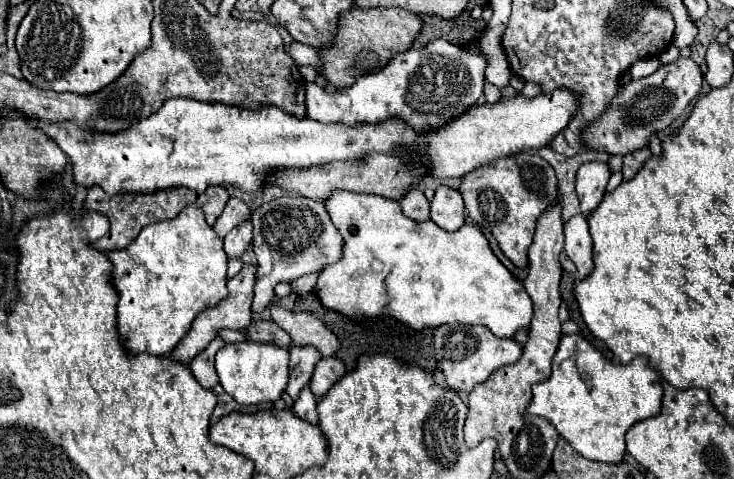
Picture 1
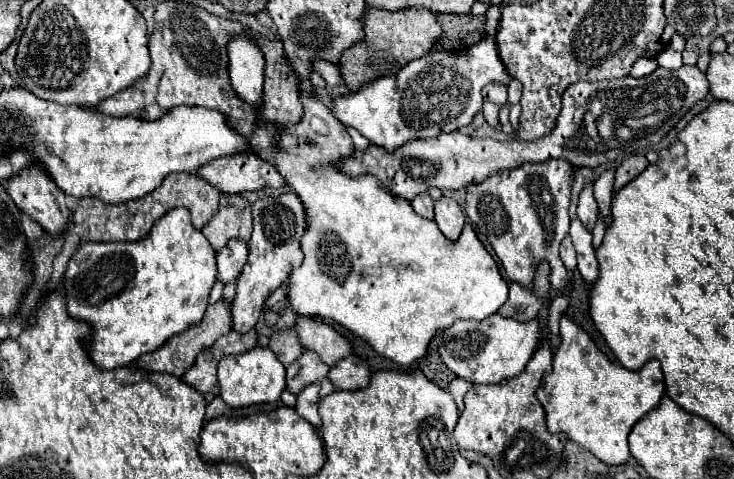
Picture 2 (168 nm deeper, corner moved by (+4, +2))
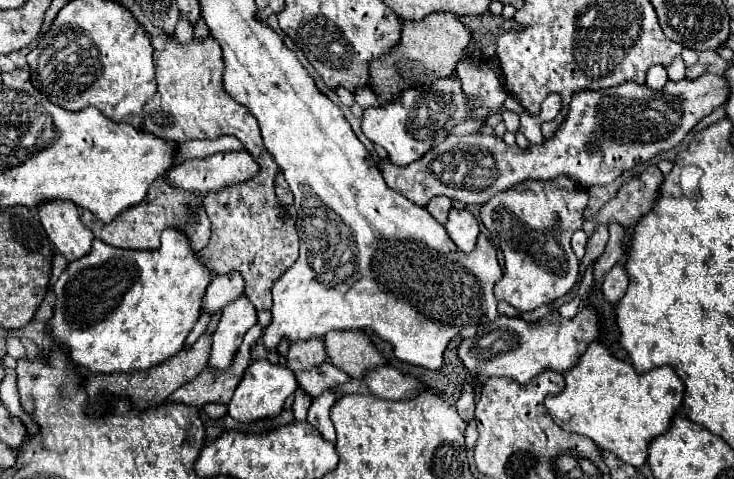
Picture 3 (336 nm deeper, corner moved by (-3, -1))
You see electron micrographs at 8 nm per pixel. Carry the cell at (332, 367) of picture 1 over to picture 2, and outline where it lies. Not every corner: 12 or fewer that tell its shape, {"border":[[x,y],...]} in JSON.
{"border":[[346,357],[328,371],[336,389],[368,385],[360,357]]}

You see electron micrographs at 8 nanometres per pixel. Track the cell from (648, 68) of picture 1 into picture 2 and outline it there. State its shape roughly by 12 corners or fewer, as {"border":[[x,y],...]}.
{"border":[[638,59],[632,77],[650,75],[658,67],[656,59]]}

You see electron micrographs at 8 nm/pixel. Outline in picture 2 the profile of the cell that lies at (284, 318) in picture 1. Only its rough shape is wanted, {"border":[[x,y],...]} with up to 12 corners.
{"border":[[298,317],[304,349],[330,367],[352,353],[350,343],[322,321]]}

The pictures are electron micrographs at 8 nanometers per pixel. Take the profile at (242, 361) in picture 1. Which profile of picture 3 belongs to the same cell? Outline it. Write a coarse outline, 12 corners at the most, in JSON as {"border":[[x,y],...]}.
{"border":[[255,360],[229,416],[257,422],[281,414],[297,390],[291,370]]}

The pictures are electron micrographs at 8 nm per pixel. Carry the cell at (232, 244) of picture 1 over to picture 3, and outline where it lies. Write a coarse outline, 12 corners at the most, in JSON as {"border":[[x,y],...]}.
{"border":[[237,272],[217,276],[205,290],[201,312],[215,314],[243,294]]}

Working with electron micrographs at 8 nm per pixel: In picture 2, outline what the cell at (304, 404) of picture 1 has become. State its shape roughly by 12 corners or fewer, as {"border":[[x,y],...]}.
{"border":[[320,383],[304,387],[296,397],[296,411],[320,427]]}

